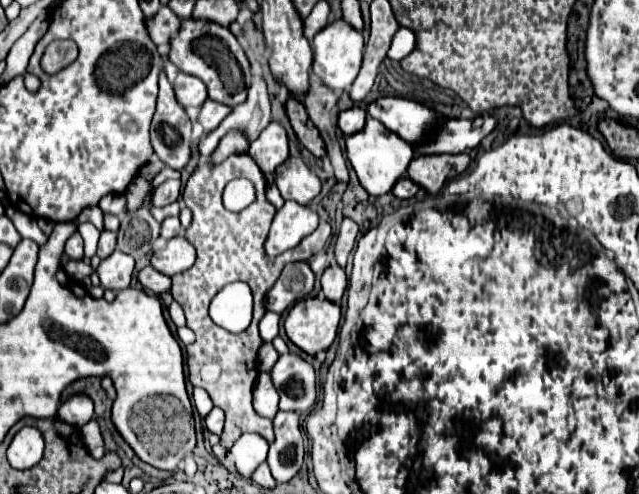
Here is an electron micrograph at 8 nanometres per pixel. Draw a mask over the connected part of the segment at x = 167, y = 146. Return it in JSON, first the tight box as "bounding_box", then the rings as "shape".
{"bounding_box":[151,72,191,170],"shape":[[[165,72],[159,74],[157,112],[151,122],[151,144],[159,160],[175,170],[183,170],[191,156],[191,120],[173,98],[173,86]]]}

